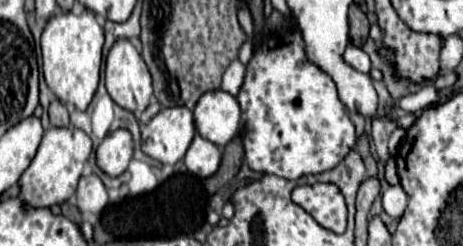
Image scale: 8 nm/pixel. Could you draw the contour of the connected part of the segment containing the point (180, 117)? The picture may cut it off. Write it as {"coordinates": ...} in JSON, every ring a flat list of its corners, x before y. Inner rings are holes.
{"coordinates":[[185,106,163,108,141,130,141,136,141,148,147,156,161,164,175,164,185,156,195,136,193,112]]}

